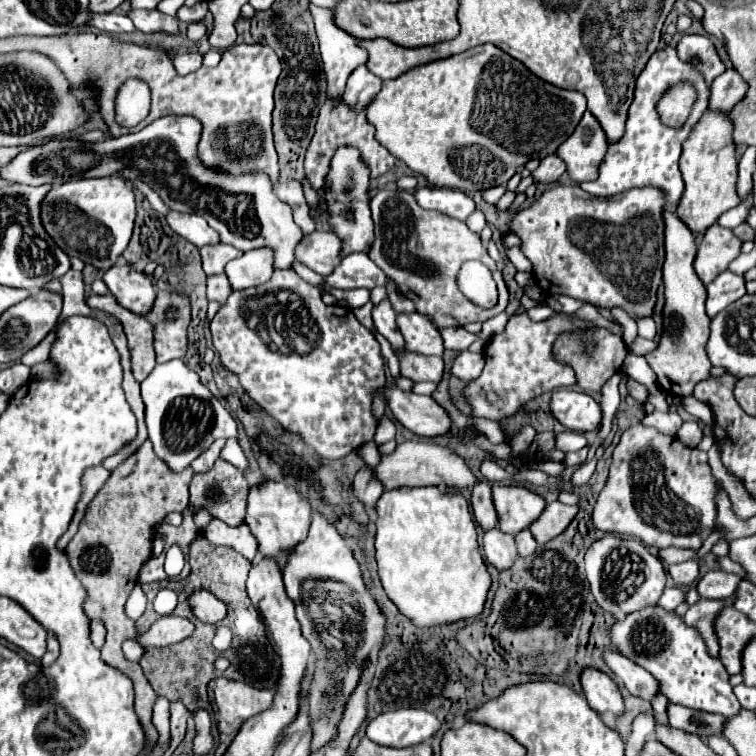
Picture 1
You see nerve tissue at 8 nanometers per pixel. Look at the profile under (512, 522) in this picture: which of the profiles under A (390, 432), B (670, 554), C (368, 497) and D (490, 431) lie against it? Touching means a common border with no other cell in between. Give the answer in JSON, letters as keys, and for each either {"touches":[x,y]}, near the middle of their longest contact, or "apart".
{"A":"apart","B":"apart","C":"apart","D":"apart"}

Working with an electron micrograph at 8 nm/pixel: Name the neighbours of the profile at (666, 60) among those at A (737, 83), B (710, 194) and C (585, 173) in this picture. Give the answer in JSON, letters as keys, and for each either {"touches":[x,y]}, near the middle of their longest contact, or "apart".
{"A":{"touches":[709,97]},"B":{"touches":[680,156]},"C":{"touches":[598,168]}}

